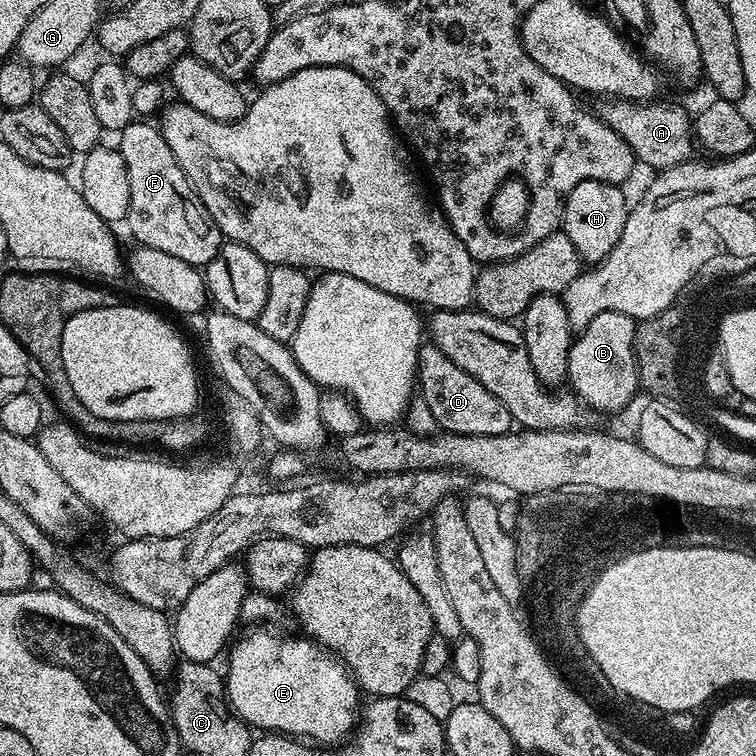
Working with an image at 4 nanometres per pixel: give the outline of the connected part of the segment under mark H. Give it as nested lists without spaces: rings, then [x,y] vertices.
[[[580,180],[568,191],[564,202],[562,231],[576,247],[581,261],[599,261],[620,241],[630,211],[629,201],[624,201],[624,190],[615,184],[607,184],[605,180]]]

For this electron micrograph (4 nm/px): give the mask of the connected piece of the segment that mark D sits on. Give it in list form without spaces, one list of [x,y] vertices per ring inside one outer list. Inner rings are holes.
[[[428,342],[418,353],[418,392],[424,395],[422,404],[429,408],[431,419],[441,424],[445,433],[458,435],[502,435],[513,427],[510,410],[482,386],[466,370],[442,355],[435,344]]]

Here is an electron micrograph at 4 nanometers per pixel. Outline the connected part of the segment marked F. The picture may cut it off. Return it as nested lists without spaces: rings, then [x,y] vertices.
[[[133,122],[120,129],[118,150],[126,162],[126,178],[130,178],[130,202],[126,227],[132,231],[137,245],[174,254],[182,262],[206,266],[216,257],[222,233],[214,218],[192,189],[182,166],[174,158],[166,138],[155,123]]]

